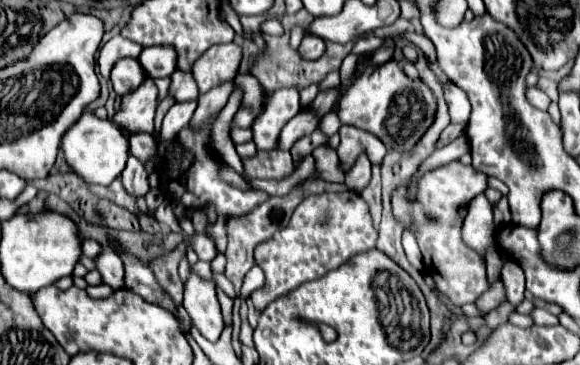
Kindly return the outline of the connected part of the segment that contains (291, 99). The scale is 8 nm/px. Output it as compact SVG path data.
M277 89L267 93L263 113L253 121L253 141L257 149L275 149L279 129L299 113L299 91L297 89Z

